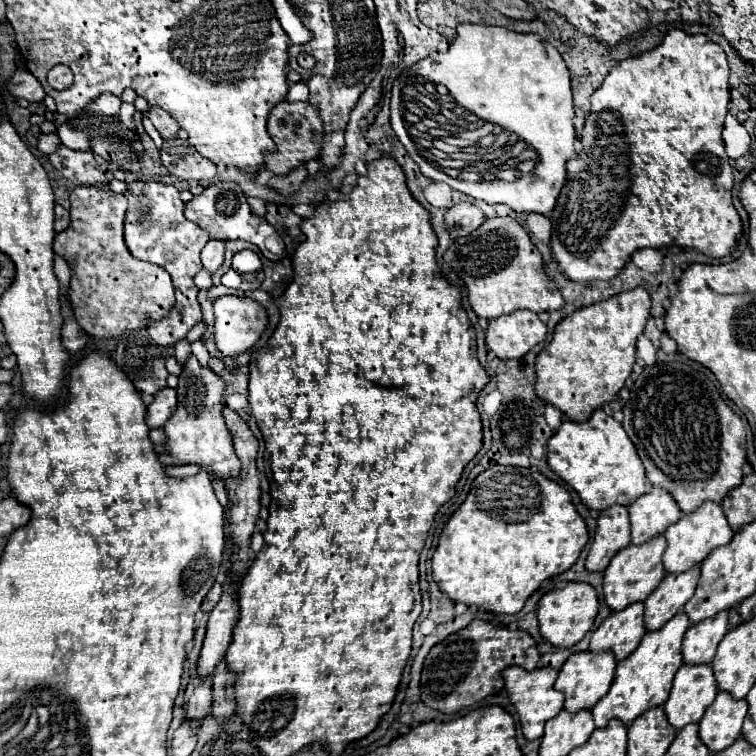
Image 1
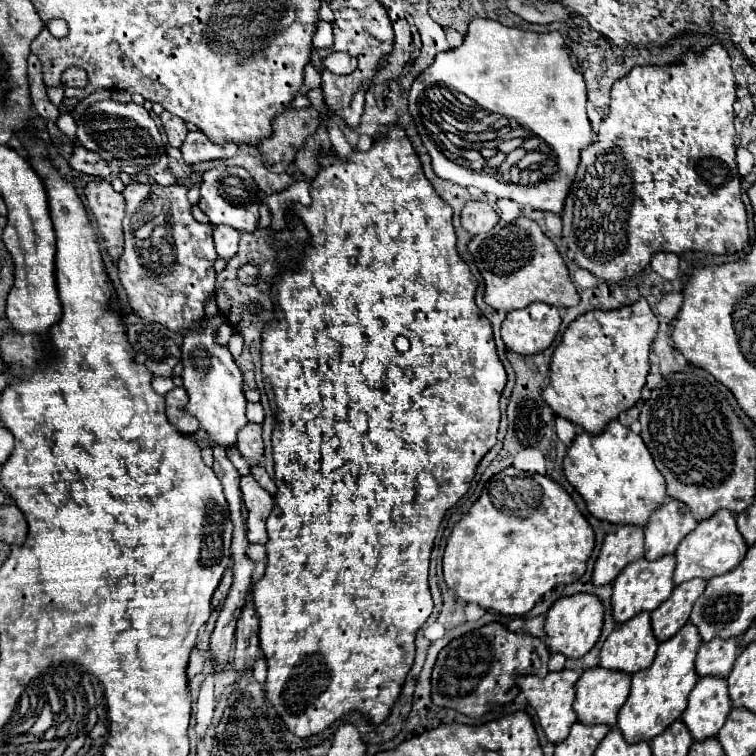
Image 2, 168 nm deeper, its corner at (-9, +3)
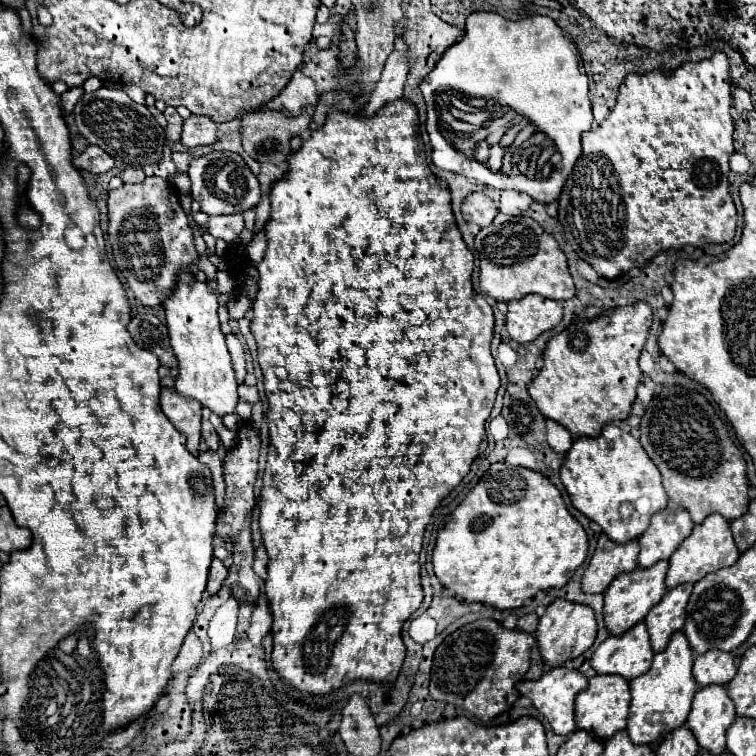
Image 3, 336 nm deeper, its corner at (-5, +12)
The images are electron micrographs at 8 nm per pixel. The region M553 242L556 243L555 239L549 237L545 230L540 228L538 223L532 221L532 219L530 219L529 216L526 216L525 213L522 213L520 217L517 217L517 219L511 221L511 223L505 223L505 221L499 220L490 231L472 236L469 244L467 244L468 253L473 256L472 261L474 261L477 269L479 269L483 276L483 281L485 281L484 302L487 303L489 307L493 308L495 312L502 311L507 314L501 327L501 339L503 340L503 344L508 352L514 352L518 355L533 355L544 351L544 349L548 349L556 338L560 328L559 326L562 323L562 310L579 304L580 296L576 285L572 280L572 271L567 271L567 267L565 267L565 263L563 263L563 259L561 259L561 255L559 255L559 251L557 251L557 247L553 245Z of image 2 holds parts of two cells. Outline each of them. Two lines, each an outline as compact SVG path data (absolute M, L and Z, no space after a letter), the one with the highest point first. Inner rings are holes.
M522 213L511 223L499 220L487 233L472 236L467 244L467 250L473 256L472 261L485 281L484 302L495 312L502 311L505 314L523 309L535 302L547 303L547 305L562 310L578 305L580 296L572 280L572 271L567 271L567 267L565 267L565 263L563 263L563 259L561 259L553 242L556 243L555 239L549 237L545 230L540 228L540 225L532 221L525 213Z
M530 303L523 309L507 313L501 327L501 339L508 352L518 355L533 355L548 349L559 331L562 323L562 309L552 307L547 303Z

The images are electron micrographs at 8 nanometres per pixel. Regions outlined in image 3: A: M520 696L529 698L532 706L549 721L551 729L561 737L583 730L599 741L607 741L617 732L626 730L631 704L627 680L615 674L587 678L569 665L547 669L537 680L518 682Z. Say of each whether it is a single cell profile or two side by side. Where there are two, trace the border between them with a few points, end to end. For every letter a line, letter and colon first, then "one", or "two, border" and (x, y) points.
A: two, border (588, 678), (588, 686), (574, 700), (575, 710), (573, 716), (576, 729)

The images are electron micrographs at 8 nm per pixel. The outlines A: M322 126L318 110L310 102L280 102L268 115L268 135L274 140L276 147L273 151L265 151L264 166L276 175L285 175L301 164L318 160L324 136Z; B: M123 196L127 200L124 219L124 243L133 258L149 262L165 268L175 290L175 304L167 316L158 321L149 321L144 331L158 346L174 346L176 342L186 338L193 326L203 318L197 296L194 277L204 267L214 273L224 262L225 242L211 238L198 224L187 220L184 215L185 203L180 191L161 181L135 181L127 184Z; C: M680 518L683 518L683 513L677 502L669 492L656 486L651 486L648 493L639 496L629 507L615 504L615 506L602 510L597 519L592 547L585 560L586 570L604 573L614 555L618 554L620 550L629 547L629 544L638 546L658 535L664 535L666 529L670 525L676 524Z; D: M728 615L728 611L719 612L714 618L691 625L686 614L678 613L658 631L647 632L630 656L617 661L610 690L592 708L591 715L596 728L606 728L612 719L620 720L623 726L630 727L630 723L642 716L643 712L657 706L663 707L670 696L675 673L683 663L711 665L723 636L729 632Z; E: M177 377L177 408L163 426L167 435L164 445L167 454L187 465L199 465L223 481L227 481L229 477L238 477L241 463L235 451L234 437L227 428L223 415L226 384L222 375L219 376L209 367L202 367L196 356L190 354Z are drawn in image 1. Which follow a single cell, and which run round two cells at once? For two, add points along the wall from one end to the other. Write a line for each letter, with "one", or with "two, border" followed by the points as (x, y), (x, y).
A: one
B: two, border (211, 239), (200, 251), (200, 260), (203, 266)
C: two, border (627, 507), (630, 525), (631, 543)
D: two, border (691, 625), (683, 635), (680, 647), (683, 662)
E: one

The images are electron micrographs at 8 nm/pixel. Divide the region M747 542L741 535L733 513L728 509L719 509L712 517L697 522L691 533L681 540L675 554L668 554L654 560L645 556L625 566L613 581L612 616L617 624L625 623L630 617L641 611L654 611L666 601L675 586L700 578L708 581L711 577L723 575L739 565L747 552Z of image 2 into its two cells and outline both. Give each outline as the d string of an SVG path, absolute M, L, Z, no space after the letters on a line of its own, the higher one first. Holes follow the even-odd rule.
M719 509L712 517L697 522L695 529L679 543L675 551L676 566L673 582L677 586L695 578L708 581L711 577L732 571L745 557L747 548L747 542L737 529L734 514L728 509Z
M668 554L654 560L648 560L645 556L638 561L632 561L625 566L613 581L612 616L617 624L625 623L630 617L641 611L654 611L659 604L666 601L673 589L673 572L676 566L675 554Z

